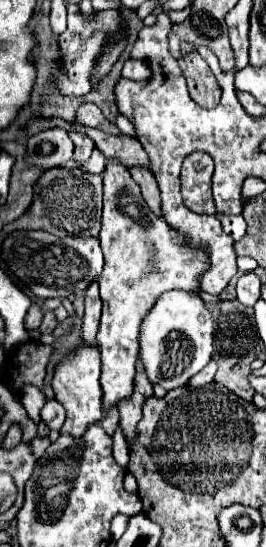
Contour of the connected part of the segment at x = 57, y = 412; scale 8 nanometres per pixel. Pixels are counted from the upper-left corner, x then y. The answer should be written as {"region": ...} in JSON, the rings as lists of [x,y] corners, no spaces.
{"region":[[[47,401],[41,409],[41,421],[49,427],[49,429],[61,429],[63,421],[65,421],[65,409],[61,407],[61,403]]]}

